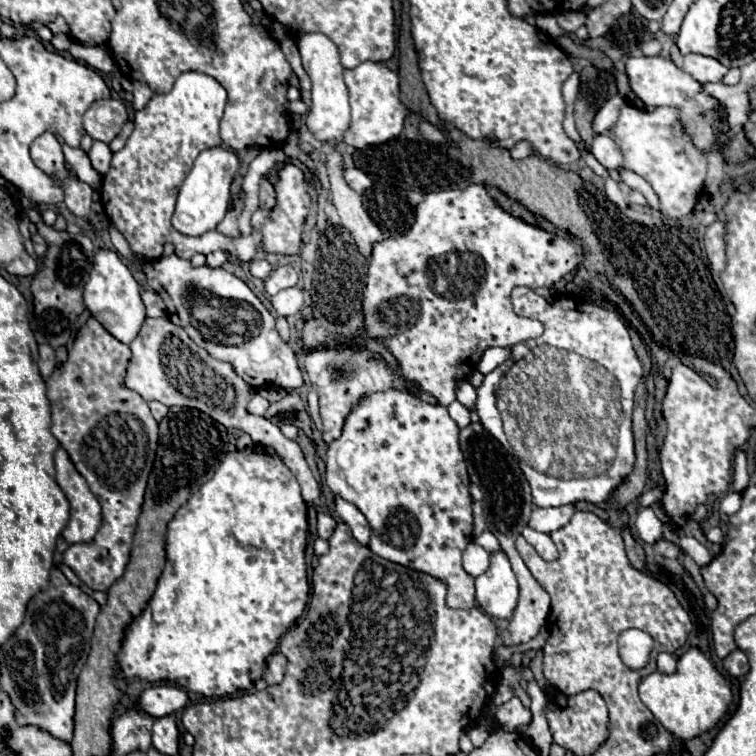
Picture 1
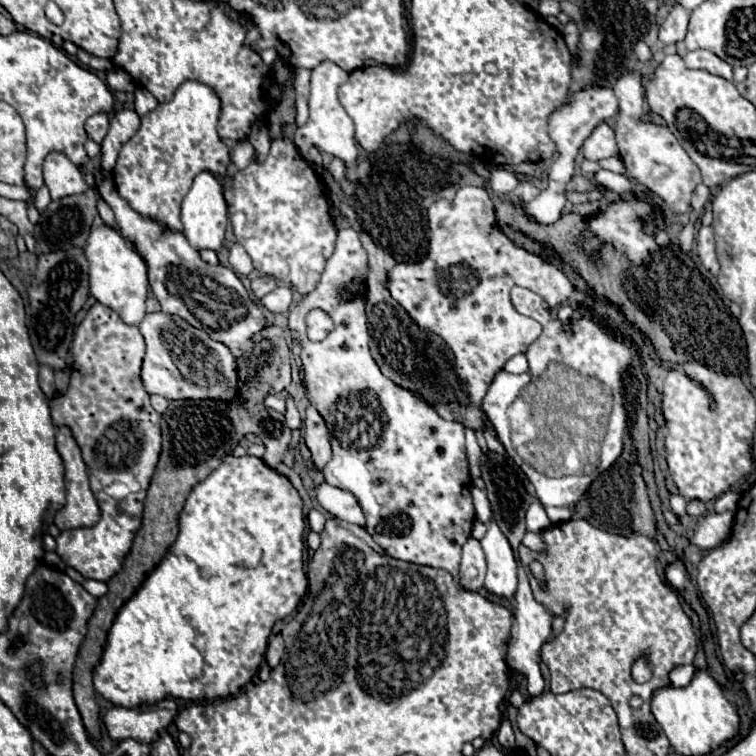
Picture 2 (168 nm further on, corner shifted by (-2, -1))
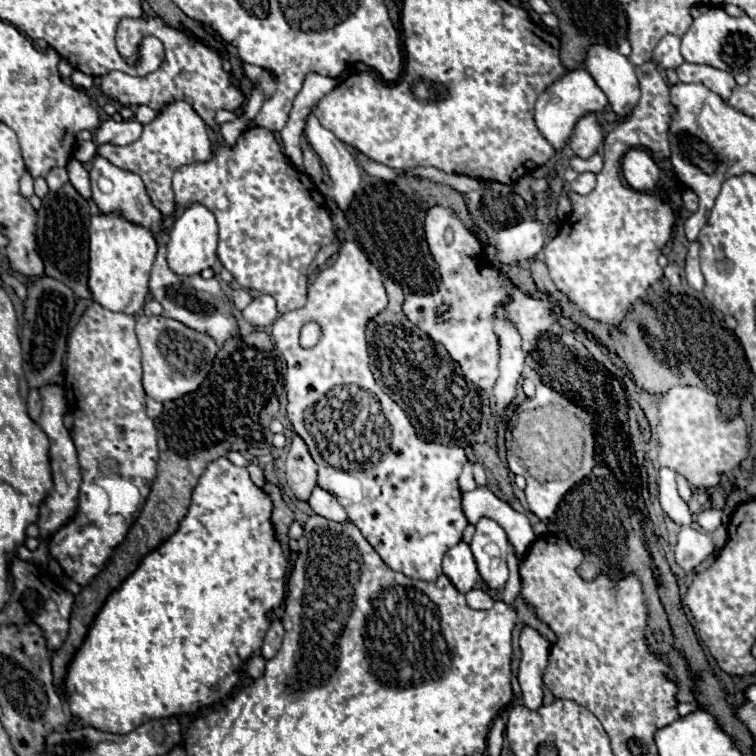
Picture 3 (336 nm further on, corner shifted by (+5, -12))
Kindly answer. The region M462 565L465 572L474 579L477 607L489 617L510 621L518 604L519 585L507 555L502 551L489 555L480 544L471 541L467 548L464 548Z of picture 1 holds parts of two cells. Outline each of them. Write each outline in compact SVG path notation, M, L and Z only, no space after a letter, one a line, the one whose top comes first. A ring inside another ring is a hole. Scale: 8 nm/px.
M471 541L467 548L464 548L462 565L467 574L473 579L477 578L489 568L490 555L480 544Z
M504 552L490 555L489 568L474 578L477 607L493 618L513 617L519 597L519 585Z

